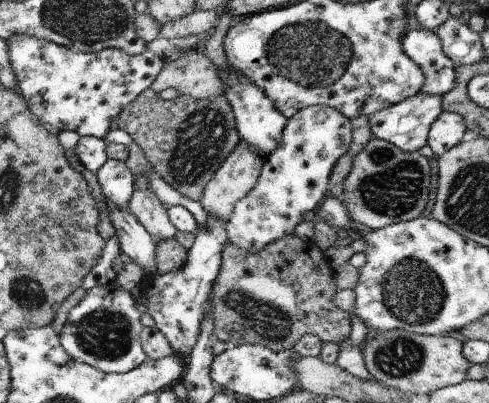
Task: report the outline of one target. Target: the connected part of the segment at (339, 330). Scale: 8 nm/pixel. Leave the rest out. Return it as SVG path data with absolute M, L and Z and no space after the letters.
M293 233L287 234L265 244L252 255L242 252L231 242L225 242L220 255L219 274L208 298L211 303L213 335L217 340L226 342L229 347L257 343L271 352L279 352L291 349L300 336L307 332L319 336L321 340L333 340L336 343L347 338L351 330L349 313L331 302L337 292L333 267L313 241L300 240Z

